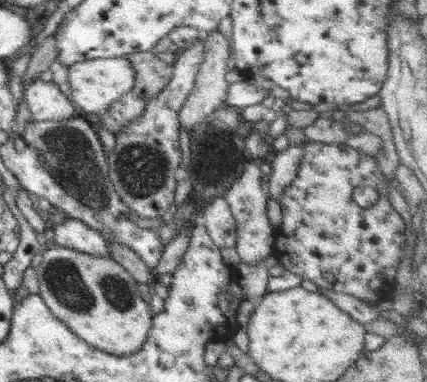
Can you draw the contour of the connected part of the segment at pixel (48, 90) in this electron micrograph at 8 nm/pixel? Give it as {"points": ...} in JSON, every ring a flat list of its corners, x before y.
{"points":[[38,78,24,85,24,99,33,121,61,121,73,119,75,106,53,81]]}

